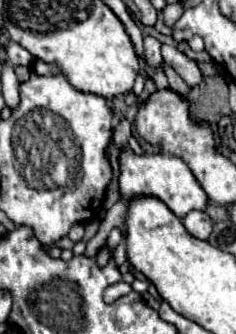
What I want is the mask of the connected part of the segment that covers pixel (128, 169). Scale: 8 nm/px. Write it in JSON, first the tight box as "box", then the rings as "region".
{"box":[119,149,209,217],"region":[[[125,149],[121,153],[121,177],[119,177],[119,189],[125,199],[137,197],[137,195],[153,195],[161,199],[177,217],[185,217],[189,211],[205,211],[209,205],[207,193],[201,189],[197,179],[193,177],[191,169],[183,163],[183,159],[175,155],[135,155],[131,149]]]}

